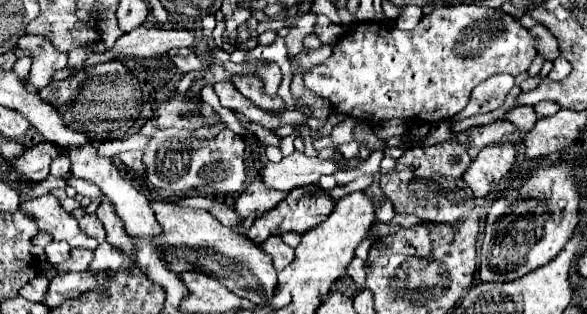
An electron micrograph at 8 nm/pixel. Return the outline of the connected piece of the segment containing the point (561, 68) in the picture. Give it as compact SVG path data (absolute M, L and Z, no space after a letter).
M558 57L558 59L554 61L552 71L548 73L548 79L552 79L552 81L562 81L562 79L564 79L568 73L570 73L570 63L568 63L566 59Z

